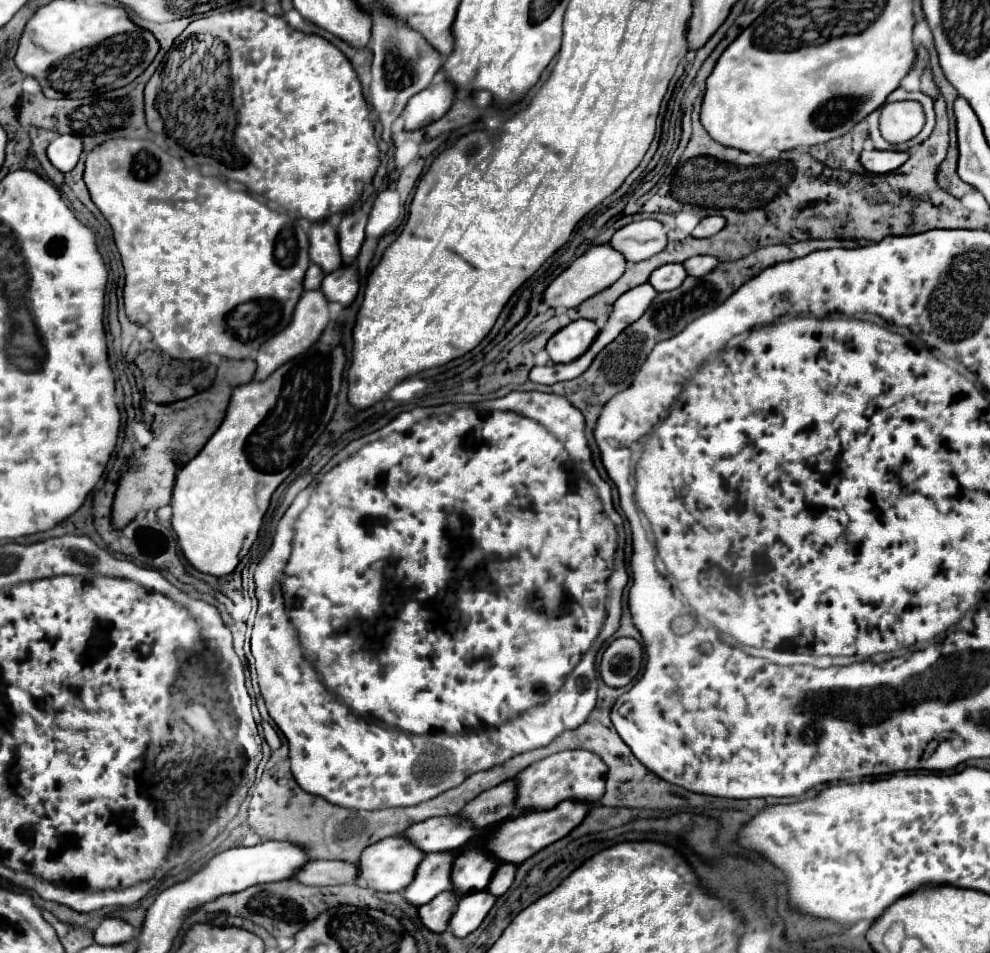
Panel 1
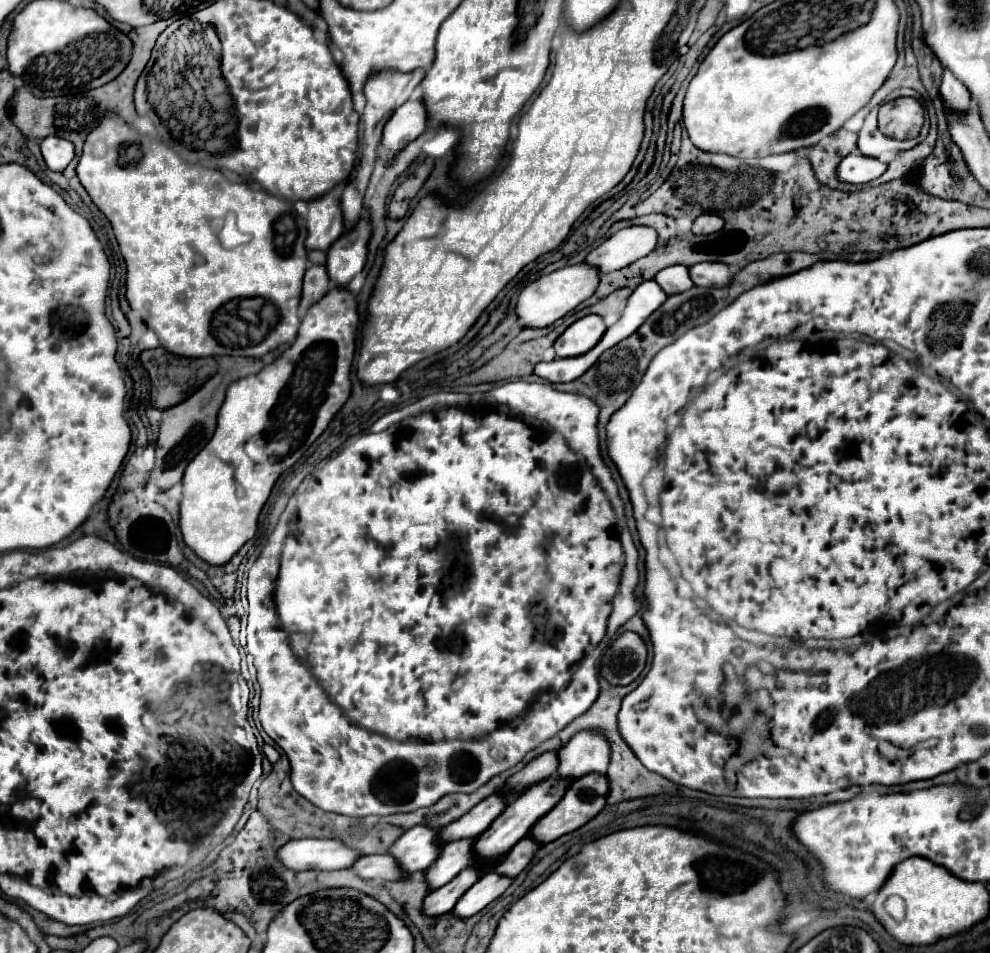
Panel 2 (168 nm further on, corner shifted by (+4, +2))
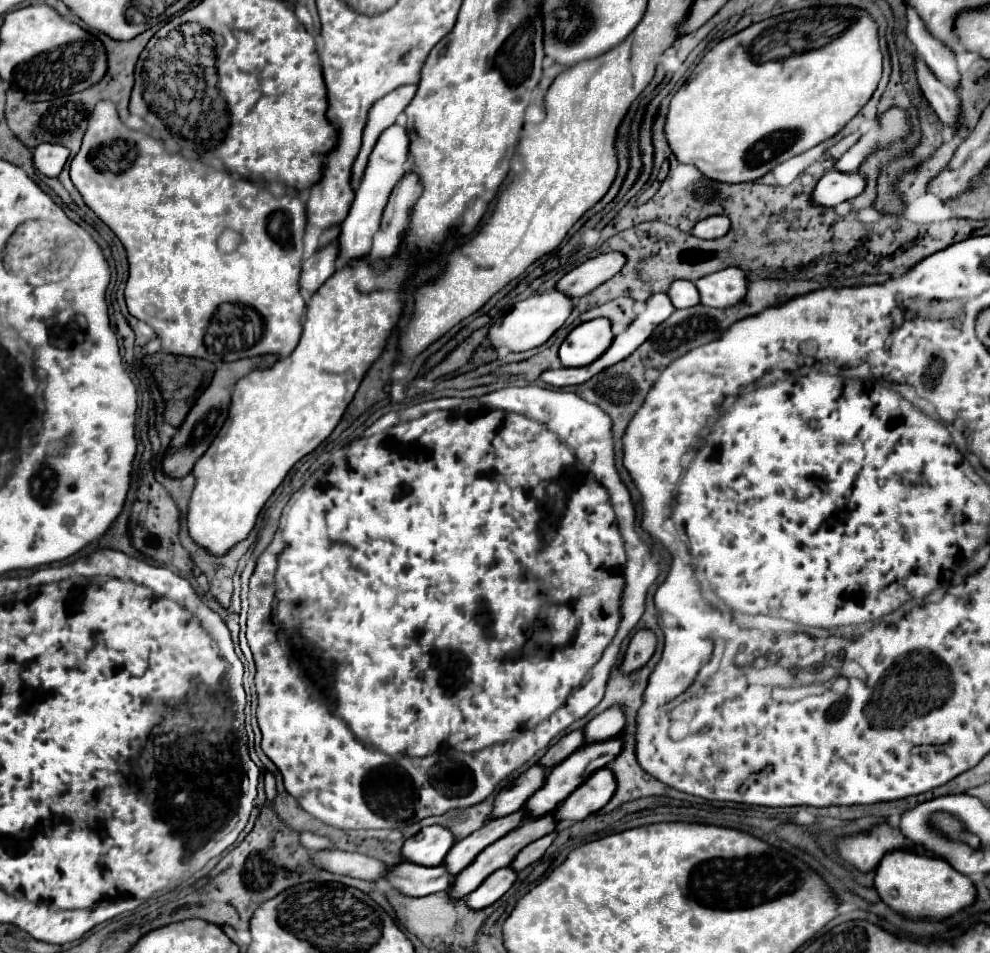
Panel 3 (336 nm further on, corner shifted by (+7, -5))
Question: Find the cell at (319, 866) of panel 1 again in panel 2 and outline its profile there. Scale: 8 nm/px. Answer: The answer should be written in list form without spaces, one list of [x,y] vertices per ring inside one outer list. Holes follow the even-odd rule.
[[[381,854],[381,856],[359,856],[357,862],[351,866],[351,872],[359,878],[381,878],[381,880],[401,880],[407,878],[397,862],[389,856],[389,854]]]

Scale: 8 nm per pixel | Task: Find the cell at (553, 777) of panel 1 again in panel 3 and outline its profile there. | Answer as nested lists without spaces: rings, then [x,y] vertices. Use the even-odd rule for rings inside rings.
[[[612,705],[610,709],[602,711],[600,715],[596,715],[586,727],[586,743],[590,741],[606,741],[610,737],[620,735],[622,727],[626,723],[626,715],[624,715],[624,707],[622,705]]]

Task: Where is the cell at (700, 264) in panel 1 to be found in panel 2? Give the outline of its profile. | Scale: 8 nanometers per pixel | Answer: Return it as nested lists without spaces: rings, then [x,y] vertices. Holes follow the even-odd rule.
[[[699,262],[689,266],[689,276],[697,286],[727,286],[731,282],[731,272],[727,264],[721,262]]]

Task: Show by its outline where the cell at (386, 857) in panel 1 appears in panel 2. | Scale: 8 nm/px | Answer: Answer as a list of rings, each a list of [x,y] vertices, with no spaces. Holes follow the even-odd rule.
[[[429,826],[409,828],[401,838],[393,842],[393,846],[389,846],[389,854],[397,858],[397,866],[401,866],[401,872],[407,876],[425,872],[437,858],[437,852],[439,844],[435,830]]]

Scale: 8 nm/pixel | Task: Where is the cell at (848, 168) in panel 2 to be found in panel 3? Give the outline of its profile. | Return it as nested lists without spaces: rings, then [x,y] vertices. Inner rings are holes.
[[[828,171],[812,191],[812,203],[820,207],[836,207],[838,203],[852,199],[862,193],[864,177],[860,173],[838,173]]]

